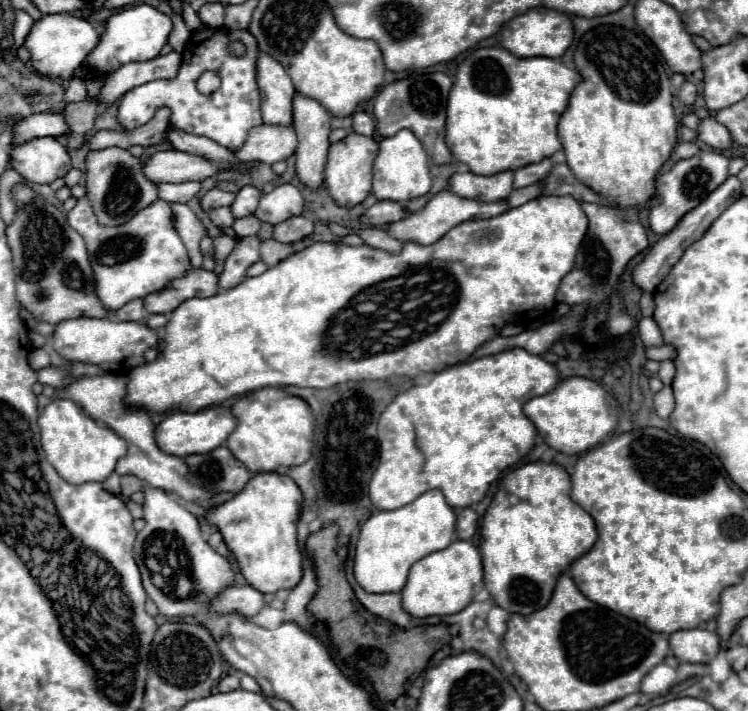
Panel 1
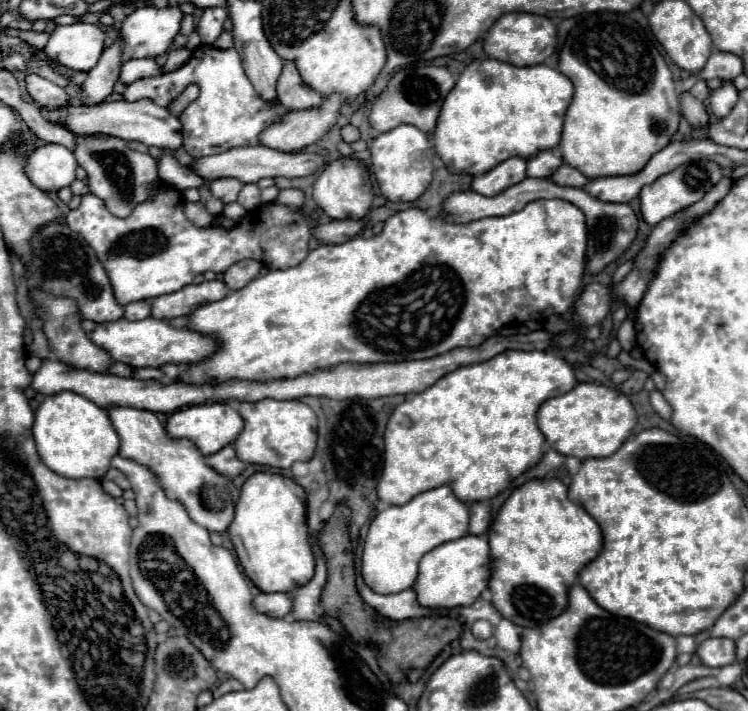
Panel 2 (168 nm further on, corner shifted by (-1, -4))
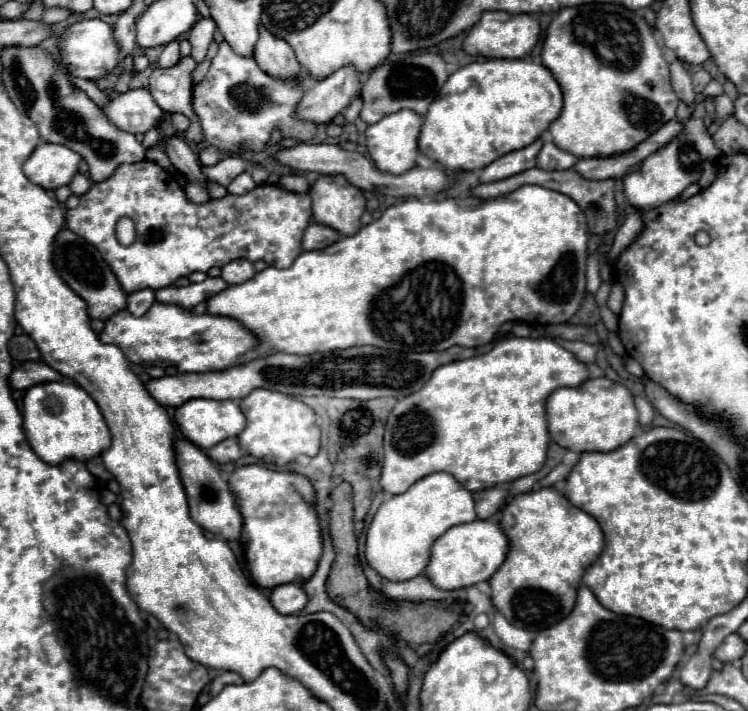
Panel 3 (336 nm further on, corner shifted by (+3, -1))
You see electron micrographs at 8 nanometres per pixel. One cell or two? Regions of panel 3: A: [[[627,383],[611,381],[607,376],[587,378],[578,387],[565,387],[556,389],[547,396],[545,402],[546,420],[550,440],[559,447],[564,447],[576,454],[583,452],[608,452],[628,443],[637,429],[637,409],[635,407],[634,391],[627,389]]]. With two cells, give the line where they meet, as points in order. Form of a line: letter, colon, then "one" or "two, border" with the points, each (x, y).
A: one

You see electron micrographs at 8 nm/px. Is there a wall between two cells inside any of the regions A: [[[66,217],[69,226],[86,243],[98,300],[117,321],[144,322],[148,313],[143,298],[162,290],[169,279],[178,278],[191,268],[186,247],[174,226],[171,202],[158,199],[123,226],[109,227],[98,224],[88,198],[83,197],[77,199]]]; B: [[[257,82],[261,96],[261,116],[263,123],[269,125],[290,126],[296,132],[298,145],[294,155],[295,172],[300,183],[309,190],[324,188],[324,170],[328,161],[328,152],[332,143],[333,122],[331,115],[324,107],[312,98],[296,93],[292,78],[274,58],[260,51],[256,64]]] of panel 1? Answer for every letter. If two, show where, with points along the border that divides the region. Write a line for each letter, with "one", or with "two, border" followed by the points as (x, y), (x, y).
A: two, border (142, 299), (130, 299), (113, 314)
B: two, border (297, 93), (293, 97), (292, 102), (293, 124)

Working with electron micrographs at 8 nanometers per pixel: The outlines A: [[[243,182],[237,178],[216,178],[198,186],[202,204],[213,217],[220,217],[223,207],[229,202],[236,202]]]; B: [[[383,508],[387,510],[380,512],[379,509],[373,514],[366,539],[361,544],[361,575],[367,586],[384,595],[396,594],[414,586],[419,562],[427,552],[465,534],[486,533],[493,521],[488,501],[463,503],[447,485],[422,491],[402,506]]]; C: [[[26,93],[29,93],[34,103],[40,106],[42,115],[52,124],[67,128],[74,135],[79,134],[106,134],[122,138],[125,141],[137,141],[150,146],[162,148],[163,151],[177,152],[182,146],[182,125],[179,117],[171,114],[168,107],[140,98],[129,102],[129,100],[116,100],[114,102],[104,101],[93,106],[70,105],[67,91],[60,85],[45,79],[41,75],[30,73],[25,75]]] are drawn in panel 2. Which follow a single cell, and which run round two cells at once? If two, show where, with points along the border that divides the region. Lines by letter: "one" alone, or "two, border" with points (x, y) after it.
A: two, border (207, 182), (210, 191), (224, 204)
B: two, border (466, 503), (469, 514), (468, 533)
C: two, border (69, 105), (55, 109), (42, 111)

